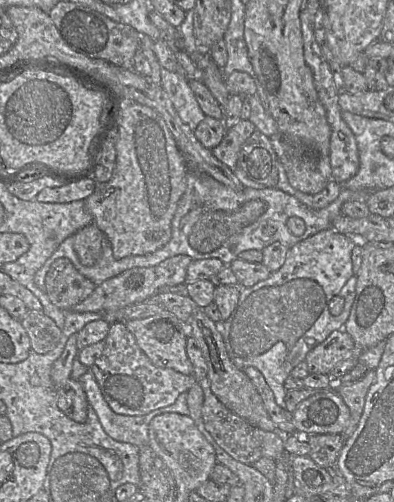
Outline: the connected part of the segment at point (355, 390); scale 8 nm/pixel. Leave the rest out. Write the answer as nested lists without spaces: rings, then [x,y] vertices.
[[[376,369],[368,370],[368,372],[356,382],[350,384],[337,384],[337,393],[344,400],[350,409],[349,425],[342,434],[345,438],[349,438],[356,430],[361,419],[365,400],[369,388],[374,383],[376,378]]]

